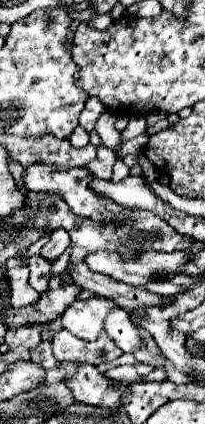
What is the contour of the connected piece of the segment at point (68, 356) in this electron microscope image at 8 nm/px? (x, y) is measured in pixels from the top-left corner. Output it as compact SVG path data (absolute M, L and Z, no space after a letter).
M60 330L54 336L52 352L62 362L68 362L68 360L70 362L88 362L94 366L114 362L116 358L120 358L124 354L124 352L120 352L120 348L116 348L114 340L106 332L102 332L98 340L86 342L86 340L76 338L68 330Z

